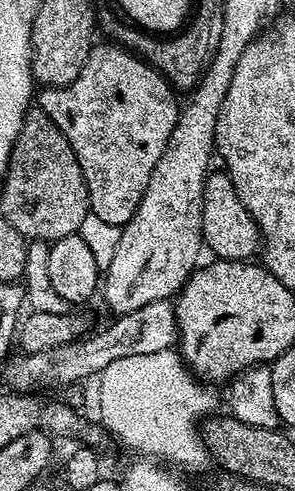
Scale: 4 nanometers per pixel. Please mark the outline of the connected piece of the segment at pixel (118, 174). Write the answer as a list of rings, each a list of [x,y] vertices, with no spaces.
[[[116,44],[105,45],[109,46],[94,45],[87,64],[83,64],[83,72],[71,84],[42,89],[35,102],[55,120],[59,132],[67,136],[67,144],[71,144],[79,168],[83,168],[91,213],[99,216],[99,220],[107,220],[107,224],[123,227],[135,216],[139,200],[147,192],[147,180],[151,180],[151,172],[155,172],[155,164],[159,164],[159,156],[167,148],[167,140],[177,123],[179,101],[173,87],[148,62],[142,62],[136,54]]]

